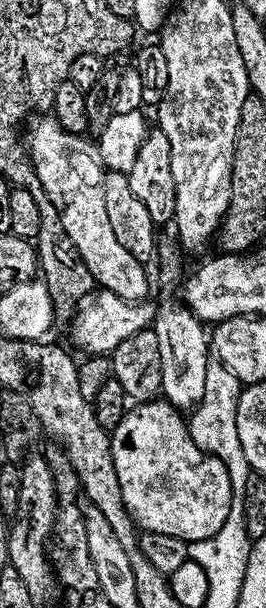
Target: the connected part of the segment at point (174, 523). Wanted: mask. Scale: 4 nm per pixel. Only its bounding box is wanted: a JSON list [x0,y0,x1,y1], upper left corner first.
[109,399,235,542]

